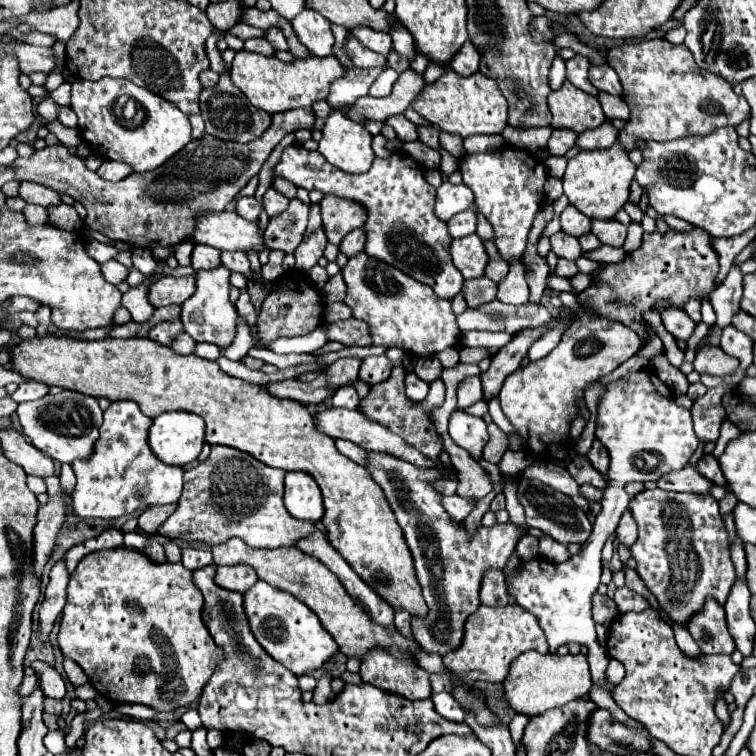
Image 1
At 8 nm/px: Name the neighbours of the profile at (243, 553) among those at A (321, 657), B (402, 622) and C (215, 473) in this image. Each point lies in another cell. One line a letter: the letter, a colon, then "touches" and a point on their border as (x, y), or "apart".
A: touches (307, 606)
B: touches (403, 635)
C: touches (252, 546)

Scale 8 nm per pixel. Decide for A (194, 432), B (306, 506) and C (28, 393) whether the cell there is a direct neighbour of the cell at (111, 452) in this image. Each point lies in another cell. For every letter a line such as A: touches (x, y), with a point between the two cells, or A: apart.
A: touches (154, 450)
B: apart
C: apart

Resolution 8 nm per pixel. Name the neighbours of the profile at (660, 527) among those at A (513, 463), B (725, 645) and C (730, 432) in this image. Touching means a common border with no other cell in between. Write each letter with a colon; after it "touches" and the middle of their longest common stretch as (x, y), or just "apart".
A: apart
B: touches (702, 604)
C: apart

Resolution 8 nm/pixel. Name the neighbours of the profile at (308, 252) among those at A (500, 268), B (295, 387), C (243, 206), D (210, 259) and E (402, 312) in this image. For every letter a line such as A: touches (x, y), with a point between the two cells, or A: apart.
A: apart
B: apart
C: apart
D: apart
E: apart

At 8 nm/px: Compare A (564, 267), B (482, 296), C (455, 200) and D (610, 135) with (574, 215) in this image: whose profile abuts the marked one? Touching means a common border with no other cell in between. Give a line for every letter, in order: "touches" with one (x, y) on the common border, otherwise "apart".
A: apart
B: apart
C: apart
D: apart

